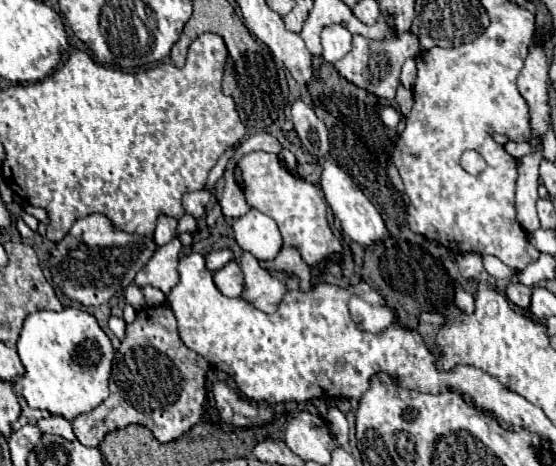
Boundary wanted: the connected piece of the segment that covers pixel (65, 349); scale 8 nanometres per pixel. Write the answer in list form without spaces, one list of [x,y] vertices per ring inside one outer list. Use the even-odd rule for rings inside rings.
[[[66,307],[60,313],[30,313],[24,321],[16,351],[26,367],[26,373],[16,379],[16,387],[32,409],[46,409],[52,415],[62,415],[72,421],[106,401],[114,349],[90,313],[74,307]]]

